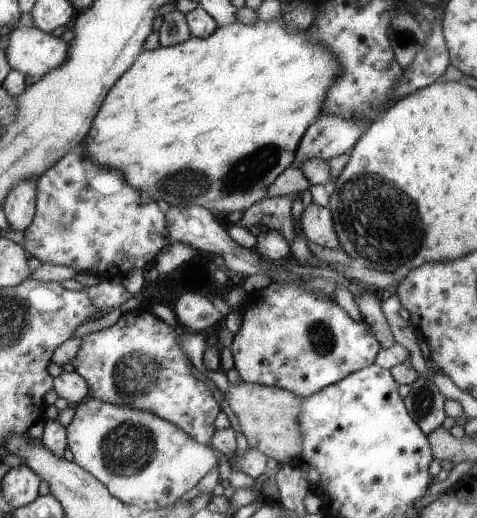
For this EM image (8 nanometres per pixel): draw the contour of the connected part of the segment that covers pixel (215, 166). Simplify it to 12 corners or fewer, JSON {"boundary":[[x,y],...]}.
{"boundary":[[283,19],[148,50],[87,154],[170,206],[269,197],[343,72]]}

